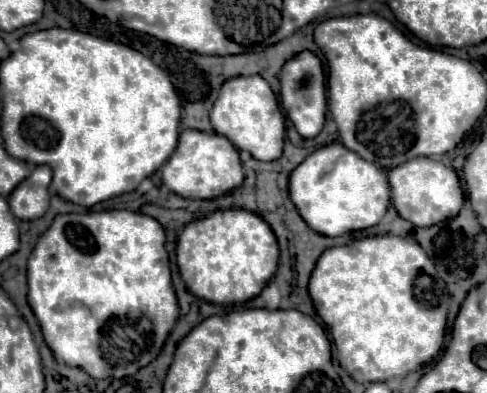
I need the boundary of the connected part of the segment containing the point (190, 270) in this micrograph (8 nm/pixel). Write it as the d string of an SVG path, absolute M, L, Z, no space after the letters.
M218 210L190 222L178 236L178 268L188 290L212 304L242 304L258 296L278 268L278 242L270 226L248 210Z

